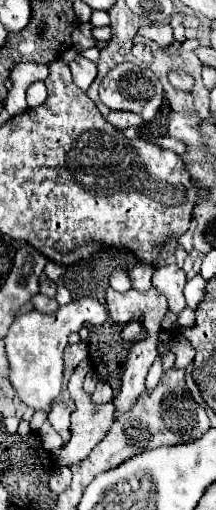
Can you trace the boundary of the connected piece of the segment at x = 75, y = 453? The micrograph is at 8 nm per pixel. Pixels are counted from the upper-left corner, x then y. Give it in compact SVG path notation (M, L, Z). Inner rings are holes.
M83 360L77 368L75 368L75 372L71 374L71 378L69 378L69 394L71 394L71 398L73 398L73 402L75 402L75 412L71 414L71 440L61 448L61 450L57 450L55 452L55 460L57 460L57 464L59 466L71 466L71 464L77 464L77 460L83 460L93 448L95 448L95 444L99 444L99 440L103 440L103 436L107 434L107 430L109 430L109 426L111 426L111 422L113 422L113 414L115 414L115 406L113 406L113 402L107 402L107 404L95 404L93 400L91 400L91 396L83 390L83 378L85 378L85 374L87 374L87 370L89 370L89 364L87 364L87 360Z

